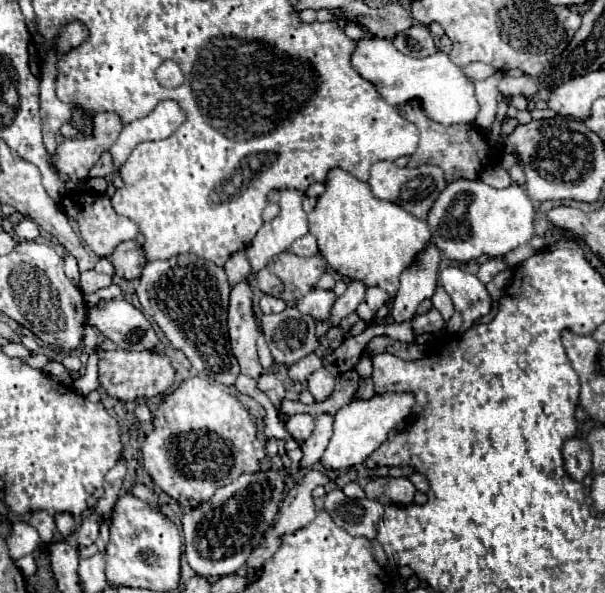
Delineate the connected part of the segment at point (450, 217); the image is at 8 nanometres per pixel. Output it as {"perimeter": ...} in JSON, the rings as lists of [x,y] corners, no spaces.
{"perimeter":[[[456,180],[434,202],[428,214],[428,226],[432,242],[456,262],[468,262],[482,254],[490,258],[502,258],[514,248],[528,244],[534,236],[534,206],[526,190],[518,184],[510,184],[504,190],[496,190],[482,180]]]}

